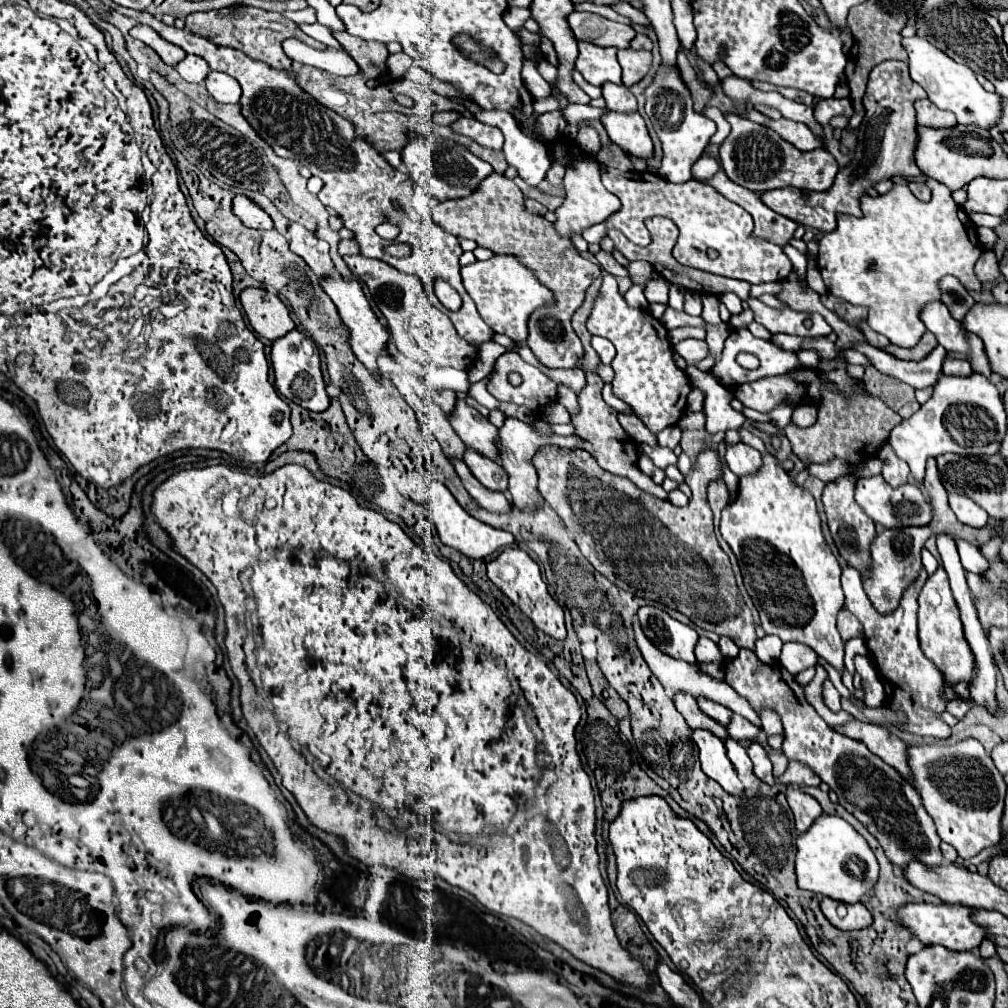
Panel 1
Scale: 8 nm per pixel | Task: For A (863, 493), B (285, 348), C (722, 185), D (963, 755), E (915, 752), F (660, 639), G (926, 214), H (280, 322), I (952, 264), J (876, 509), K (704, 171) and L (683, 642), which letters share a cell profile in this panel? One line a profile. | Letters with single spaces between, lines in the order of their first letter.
A J
B
C
D E
F L
G I
H
K

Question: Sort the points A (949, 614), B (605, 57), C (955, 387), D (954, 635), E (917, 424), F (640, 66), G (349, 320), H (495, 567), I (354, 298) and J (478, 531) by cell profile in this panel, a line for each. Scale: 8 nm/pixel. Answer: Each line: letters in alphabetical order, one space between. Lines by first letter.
A D
B
C E
F
G I
H
J

